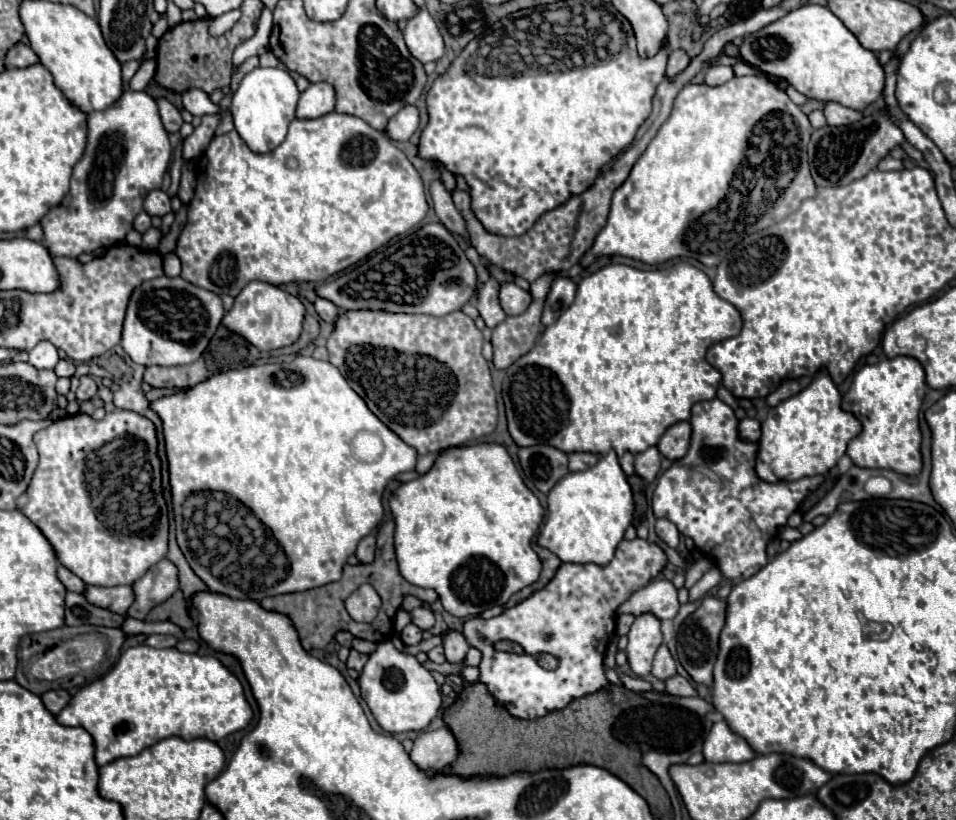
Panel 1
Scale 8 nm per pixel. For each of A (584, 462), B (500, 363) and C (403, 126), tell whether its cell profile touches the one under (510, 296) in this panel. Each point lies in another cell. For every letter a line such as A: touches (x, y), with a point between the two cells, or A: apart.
A: apart
B: touches (524, 309)
C: apart

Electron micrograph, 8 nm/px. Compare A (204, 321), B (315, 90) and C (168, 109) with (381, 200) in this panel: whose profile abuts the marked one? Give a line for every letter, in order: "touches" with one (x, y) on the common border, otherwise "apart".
A: touches (199, 285)
B: touches (314, 118)
C: apart

